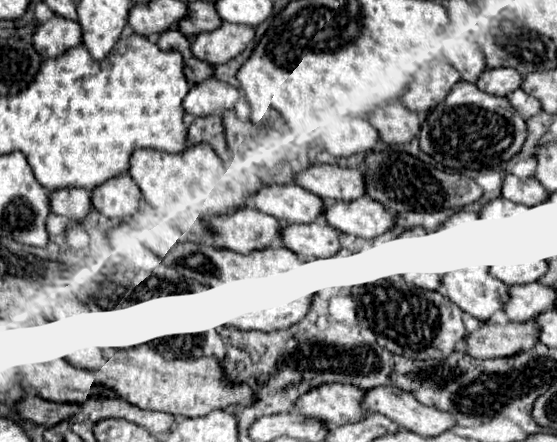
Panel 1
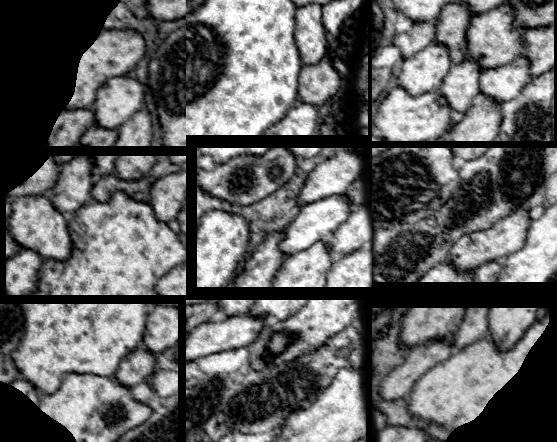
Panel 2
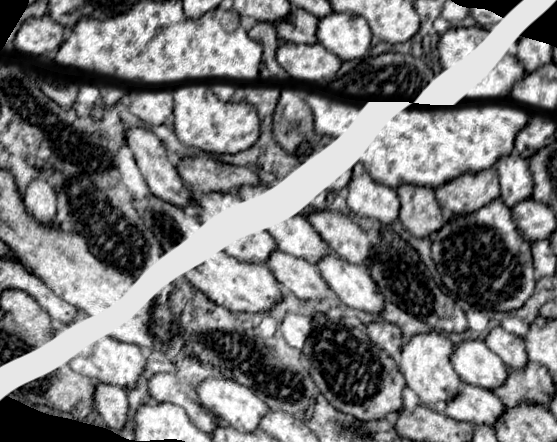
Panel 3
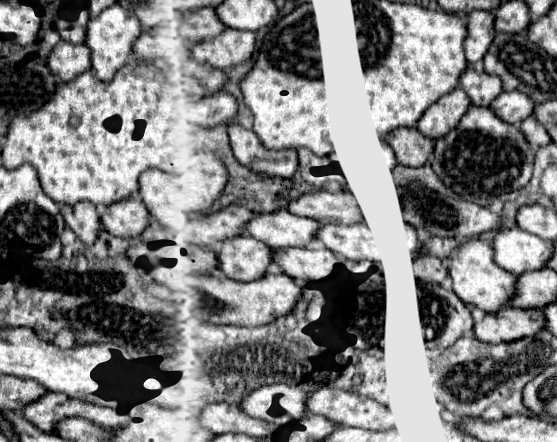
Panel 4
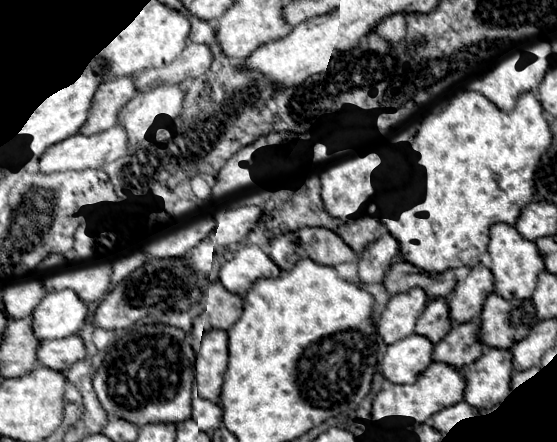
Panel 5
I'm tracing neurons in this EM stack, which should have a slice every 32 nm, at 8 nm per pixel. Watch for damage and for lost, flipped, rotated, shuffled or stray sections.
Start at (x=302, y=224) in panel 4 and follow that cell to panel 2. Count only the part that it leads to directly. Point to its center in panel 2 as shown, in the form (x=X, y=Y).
(x=320, y=220)

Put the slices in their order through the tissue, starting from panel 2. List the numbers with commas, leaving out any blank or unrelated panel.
2, 1, 3, 5, 4

